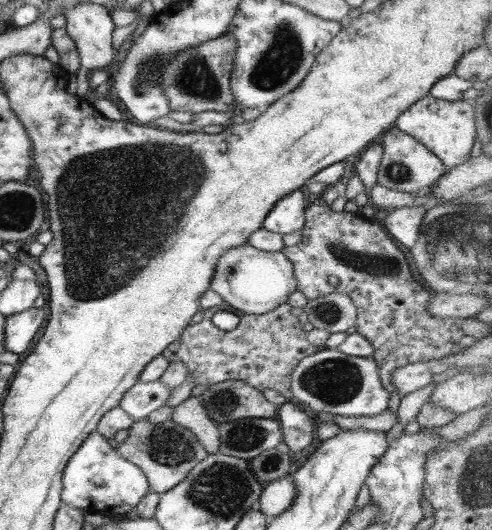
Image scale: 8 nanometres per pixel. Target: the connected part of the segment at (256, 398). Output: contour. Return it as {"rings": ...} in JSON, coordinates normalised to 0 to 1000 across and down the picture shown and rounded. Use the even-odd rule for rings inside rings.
{"rings":[[[461,715],[407,745],[421,781],[443,800],[492,789],[557,791],[567,764],[547,758],[533,738],[490,717]]]}

